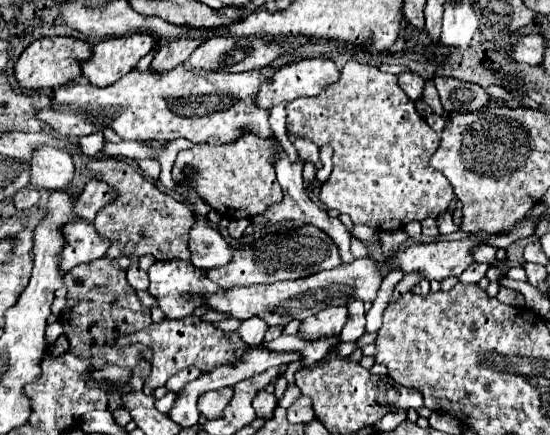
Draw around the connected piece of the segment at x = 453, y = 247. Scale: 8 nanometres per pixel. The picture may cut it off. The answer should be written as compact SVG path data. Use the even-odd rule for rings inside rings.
M481 230L455 242L413 244L407 250L395 254L395 258L391 260L391 268L401 268L403 272L419 270L427 280L461 276L473 262L473 248L483 244L489 236L491 234L485 234Z

